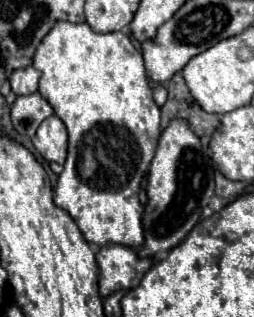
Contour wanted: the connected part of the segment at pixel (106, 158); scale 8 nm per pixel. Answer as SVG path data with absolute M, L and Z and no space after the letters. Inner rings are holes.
M56 21L34 53L34 67L42 73L38 91L64 121L70 137L68 159L54 189L54 203L76 221L88 243L98 247L142 245L140 219L144 207L138 201L138 191L160 137L160 109L152 99L142 53L122 31L96 33L88 23Z

